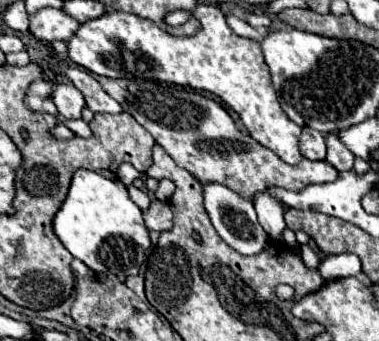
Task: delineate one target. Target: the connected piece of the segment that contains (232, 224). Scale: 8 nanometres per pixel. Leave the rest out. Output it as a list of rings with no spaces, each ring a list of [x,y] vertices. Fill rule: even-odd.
[[[217,183],[203,185],[203,191],[205,191],[205,209],[207,209],[209,217],[211,217],[211,223],[217,229],[219,237],[229,247],[233,247],[241,255],[259,255],[261,251],[265,251],[269,247],[269,237],[261,229],[261,225],[257,221],[255,207],[253,207],[253,203],[249,199],[237,197],[237,193],[233,193],[229,187],[217,185]]]

